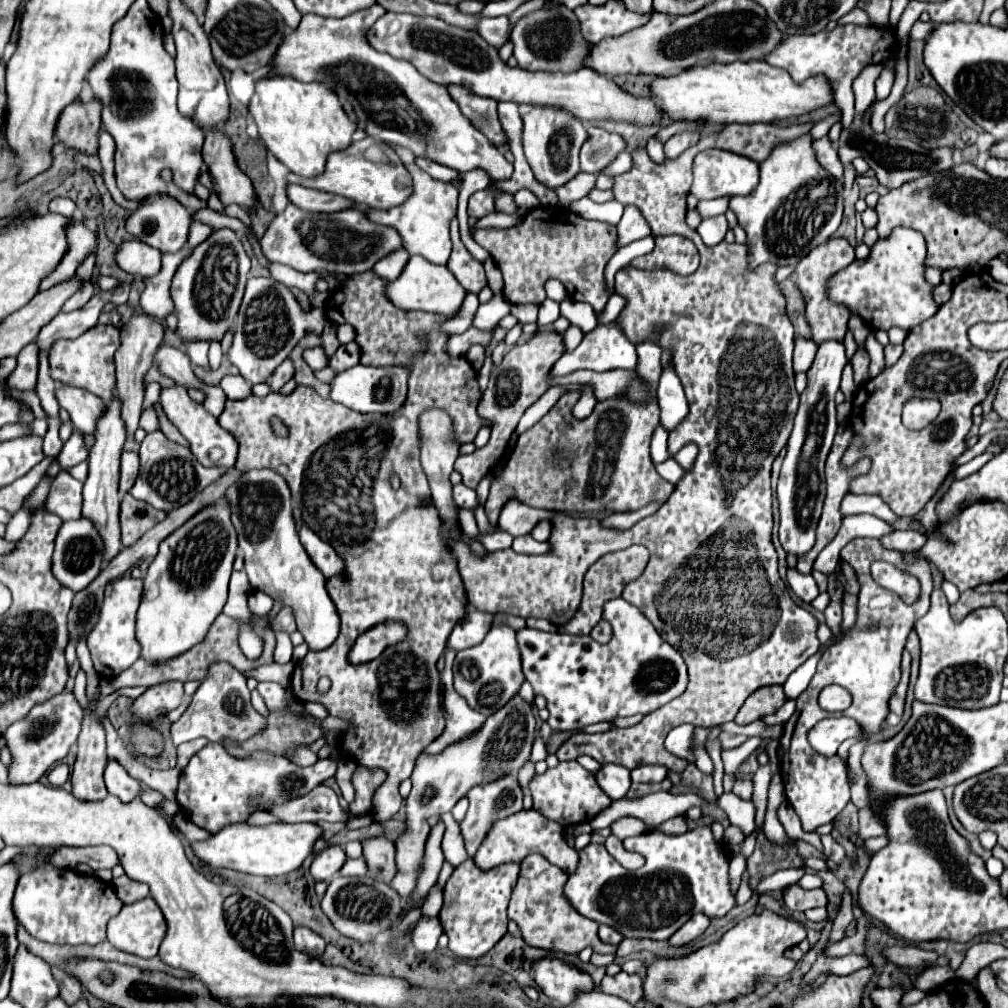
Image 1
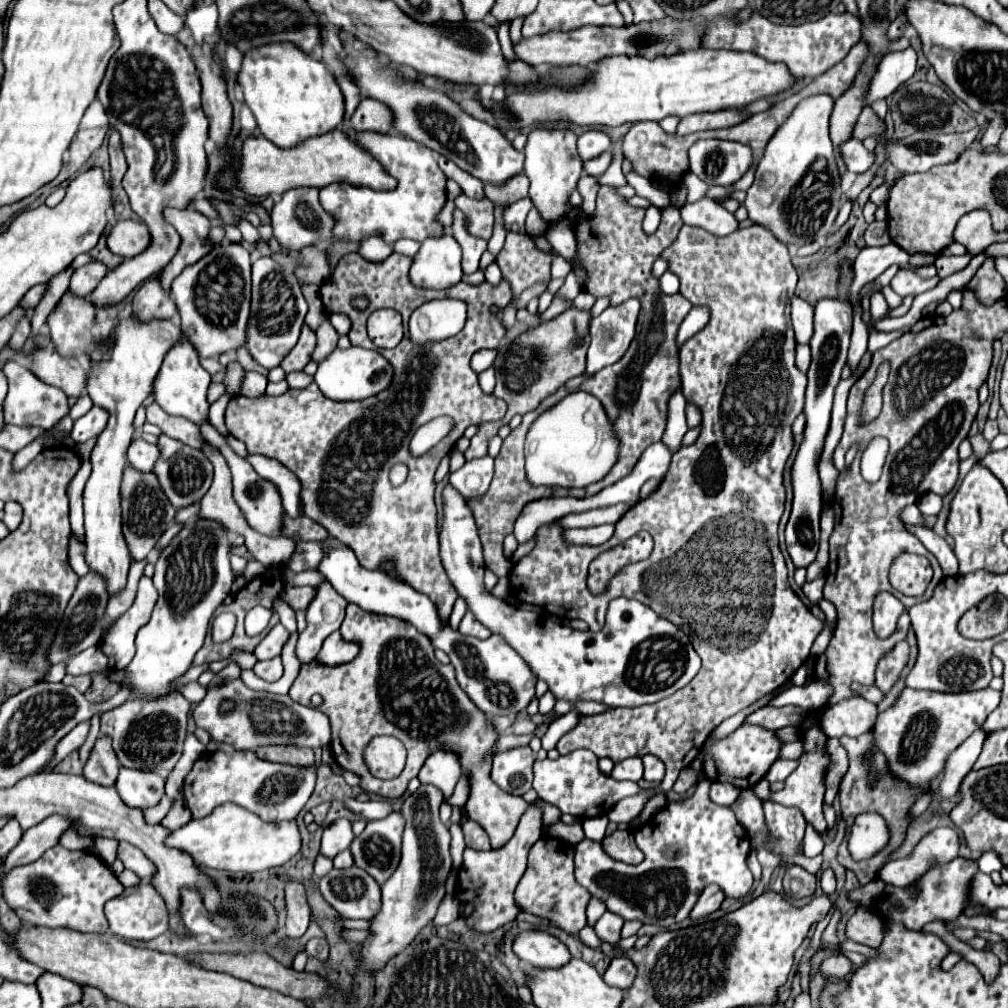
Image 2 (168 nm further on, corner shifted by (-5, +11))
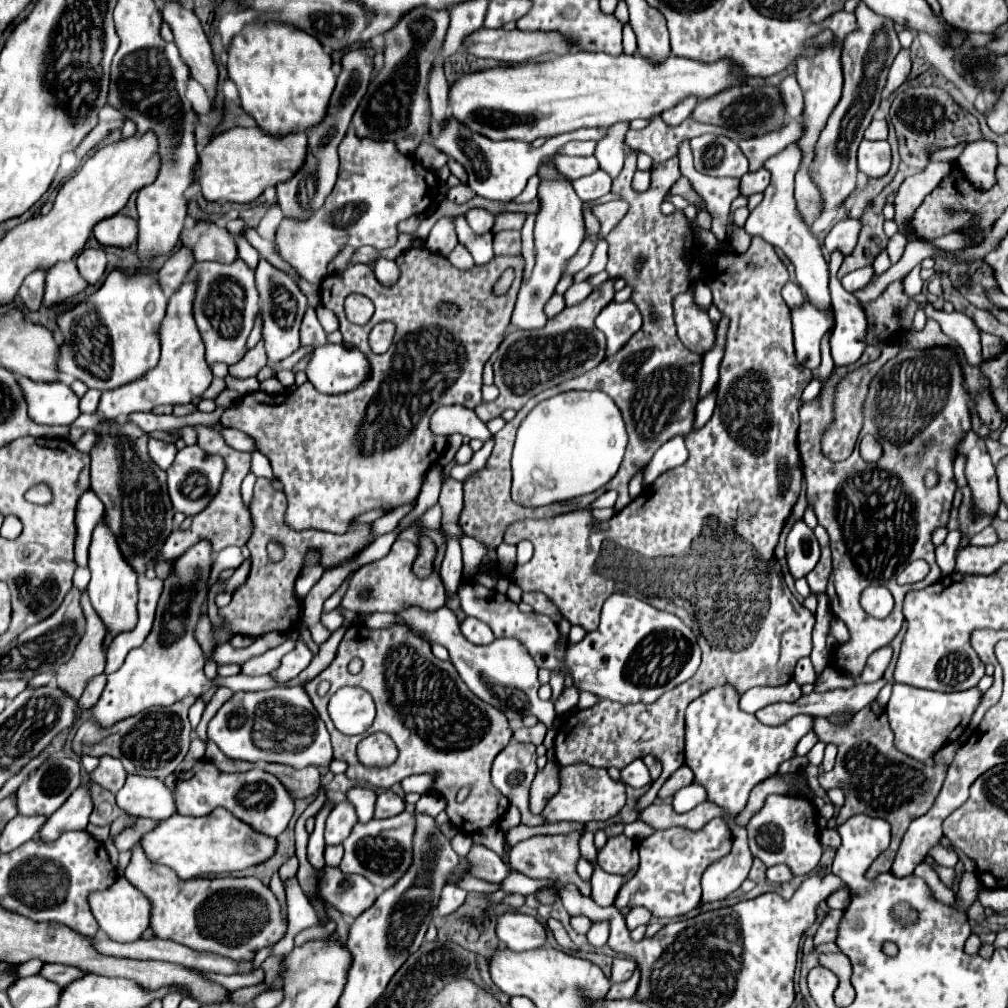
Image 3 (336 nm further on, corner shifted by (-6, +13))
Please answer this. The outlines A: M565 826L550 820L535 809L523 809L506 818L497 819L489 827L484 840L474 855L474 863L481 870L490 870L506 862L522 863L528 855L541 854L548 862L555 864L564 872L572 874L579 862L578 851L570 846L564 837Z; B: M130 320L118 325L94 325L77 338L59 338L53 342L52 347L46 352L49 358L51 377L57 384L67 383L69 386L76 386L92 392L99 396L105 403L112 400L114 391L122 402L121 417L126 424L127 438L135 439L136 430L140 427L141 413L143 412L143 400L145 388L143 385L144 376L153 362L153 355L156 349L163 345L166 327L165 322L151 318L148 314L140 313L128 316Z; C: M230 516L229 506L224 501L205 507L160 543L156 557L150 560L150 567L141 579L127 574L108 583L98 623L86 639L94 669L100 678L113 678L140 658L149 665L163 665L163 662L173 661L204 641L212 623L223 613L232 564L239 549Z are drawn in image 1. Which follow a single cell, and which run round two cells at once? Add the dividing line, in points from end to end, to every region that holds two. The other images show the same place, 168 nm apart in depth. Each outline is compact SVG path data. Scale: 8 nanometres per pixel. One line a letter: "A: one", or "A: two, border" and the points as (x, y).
A: one
B: two, border (119, 326), (119, 345), (113, 356), (116, 381), (115, 390)
C: two, border (142, 578), (142, 597), (135, 615), (134, 626), (135, 639), (139, 643), (140, 657)

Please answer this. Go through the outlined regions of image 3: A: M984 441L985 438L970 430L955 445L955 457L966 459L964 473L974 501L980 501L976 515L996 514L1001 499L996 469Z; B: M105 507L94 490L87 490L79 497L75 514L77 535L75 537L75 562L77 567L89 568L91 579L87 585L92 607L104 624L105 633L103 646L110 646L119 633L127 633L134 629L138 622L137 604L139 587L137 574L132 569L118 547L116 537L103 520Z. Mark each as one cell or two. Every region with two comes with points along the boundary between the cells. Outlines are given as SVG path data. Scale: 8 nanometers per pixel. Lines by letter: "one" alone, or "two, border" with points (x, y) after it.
A: one
B: two, border (102, 520), (97, 523), (91, 534), (88, 545), (87, 567)

